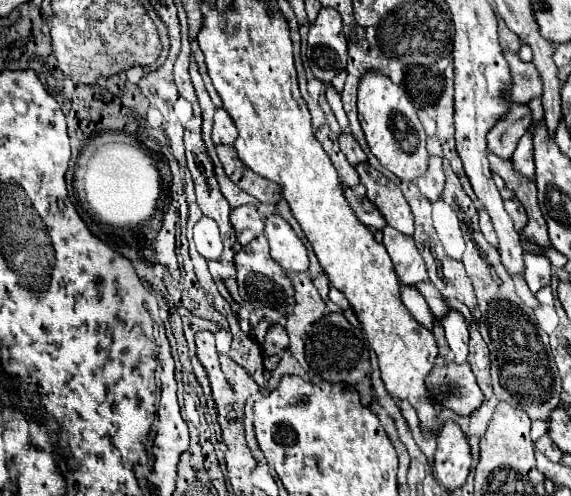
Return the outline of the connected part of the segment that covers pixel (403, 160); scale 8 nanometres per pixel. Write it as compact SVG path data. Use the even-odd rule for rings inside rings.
M371 72L369 76L361 78L357 106L361 128L375 158L403 182L415 182L417 178L421 178L427 172L429 164L429 152L425 148L427 134L413 102L409 100L409 96L405 96L405 90L393 84L387 76Z

